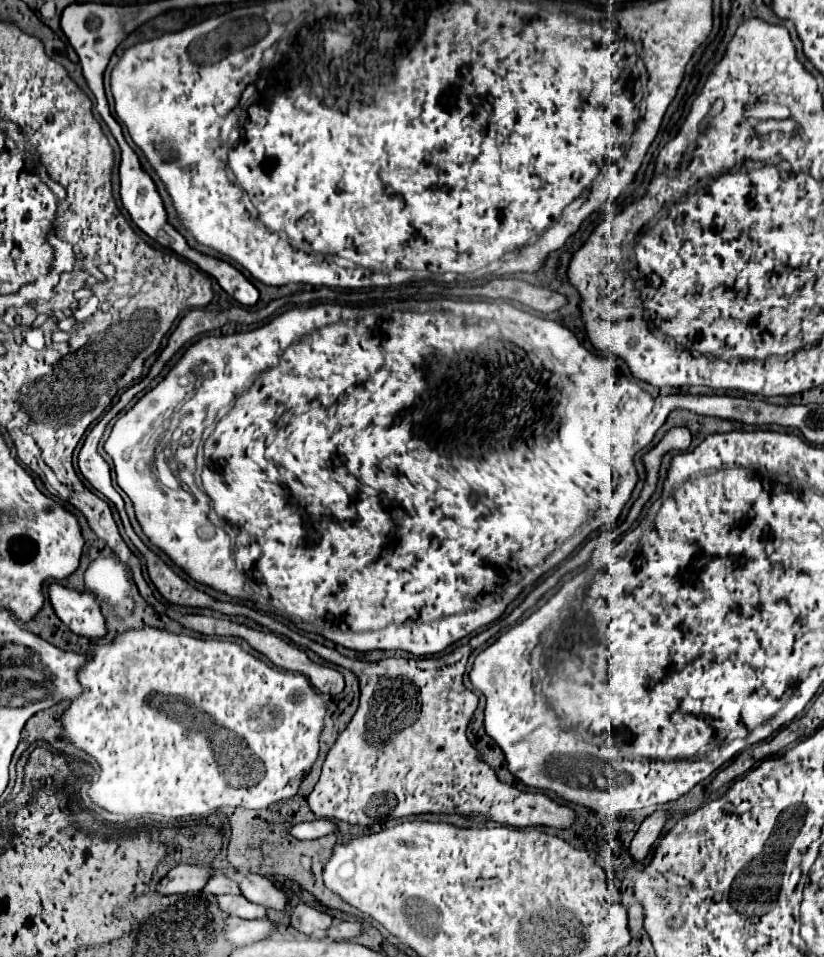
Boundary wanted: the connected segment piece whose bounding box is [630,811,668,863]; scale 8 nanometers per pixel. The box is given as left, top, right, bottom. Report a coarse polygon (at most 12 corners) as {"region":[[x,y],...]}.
{"region":[[666,811],[642,821],[630,843],[636,863],[648,857],[666,821]]}

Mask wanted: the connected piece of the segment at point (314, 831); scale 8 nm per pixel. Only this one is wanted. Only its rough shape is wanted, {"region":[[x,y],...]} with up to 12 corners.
{"region":[[324,819],[296,823],[286,833],[296,839],[318,839],[334,831]]}

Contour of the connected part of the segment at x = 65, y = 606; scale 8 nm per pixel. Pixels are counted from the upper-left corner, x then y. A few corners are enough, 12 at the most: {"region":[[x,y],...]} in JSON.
{"region":[[48,585],[56,615],[78,635],[102,637],[104,615],[92,593]]}

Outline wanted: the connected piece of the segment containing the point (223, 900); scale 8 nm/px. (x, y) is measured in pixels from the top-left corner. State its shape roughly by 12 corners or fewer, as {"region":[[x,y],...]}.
{"region":[[218,895],[218,907],[242,919],[266,917],[242,895]]}

